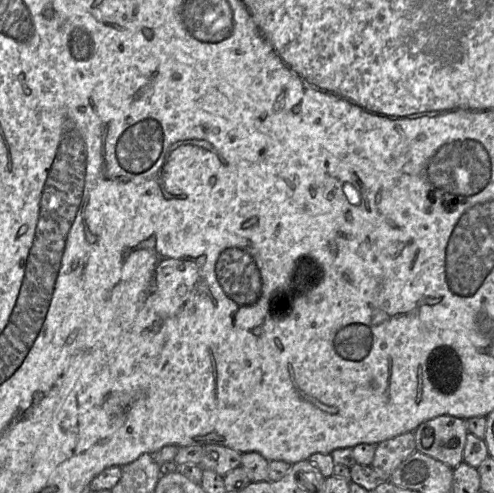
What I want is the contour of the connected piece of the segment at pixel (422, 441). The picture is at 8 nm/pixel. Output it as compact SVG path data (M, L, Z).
M450 415L437 416L419 424L413 434L417 451L453 469L463 461L468 434L465 419Z

